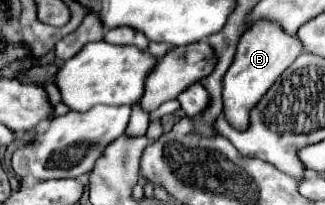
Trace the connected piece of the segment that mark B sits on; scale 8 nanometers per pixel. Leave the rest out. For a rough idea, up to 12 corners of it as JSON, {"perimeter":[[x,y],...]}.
{"perimeter":[[269,18],[239,40],[223,78],[223,116],[247,114],[301,52]]}

